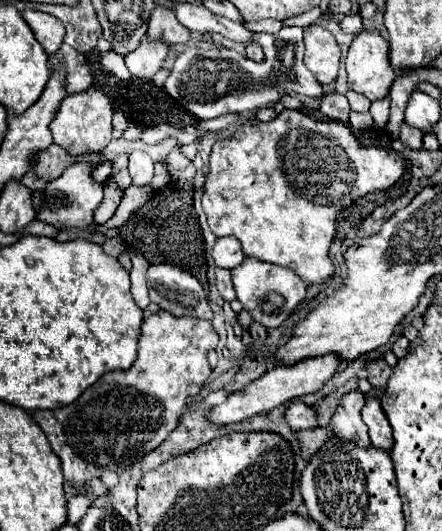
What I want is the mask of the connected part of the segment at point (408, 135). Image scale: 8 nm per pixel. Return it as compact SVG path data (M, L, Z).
M401 123L401 129L399 129L399 139L403 145L407 145L409 149L421 149L421 137L423 133L419 133L419 129L411 129L407 123Z

